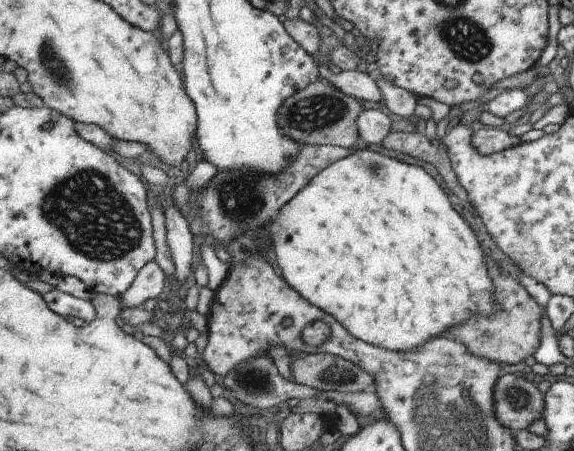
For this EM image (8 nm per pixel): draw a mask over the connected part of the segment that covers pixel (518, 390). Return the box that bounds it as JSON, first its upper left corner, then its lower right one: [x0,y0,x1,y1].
[496,374,544,432]

